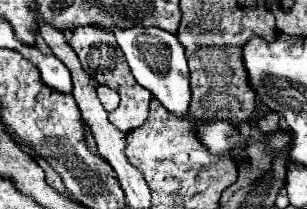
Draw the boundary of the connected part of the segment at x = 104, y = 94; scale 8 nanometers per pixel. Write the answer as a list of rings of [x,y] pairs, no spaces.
[[[98,85],[96,91],[98,91],[98,99],[100,99],[100,103],[102,103],[102,107],[106,111],[114,111],[118,107],[118,101],[120,99],[118,99],[118,93],[116,91],[108,89],[106,85]]]

